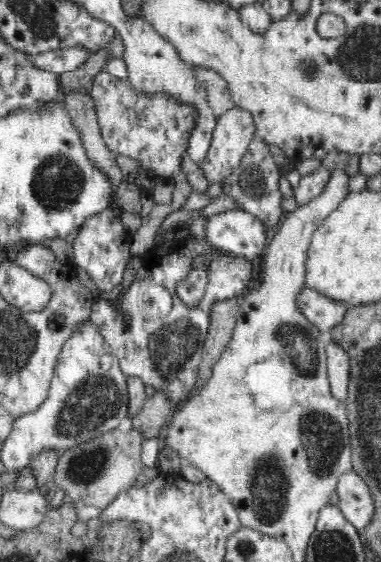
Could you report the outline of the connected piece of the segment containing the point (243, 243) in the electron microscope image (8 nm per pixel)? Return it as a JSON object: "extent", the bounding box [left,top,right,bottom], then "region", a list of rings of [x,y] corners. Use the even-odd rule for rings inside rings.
{"extent":[202,210,266,259],"region":[[[237,210],[208,216],[202,228],[203,240],[214,248],[253,259],[266,243],[265,231],[255,216]]]}

